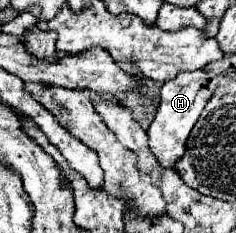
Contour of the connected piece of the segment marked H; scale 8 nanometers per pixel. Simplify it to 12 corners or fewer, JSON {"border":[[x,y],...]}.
{"border":[[214,62],[162,86],[150,150],[174,166],[216,92]]}

